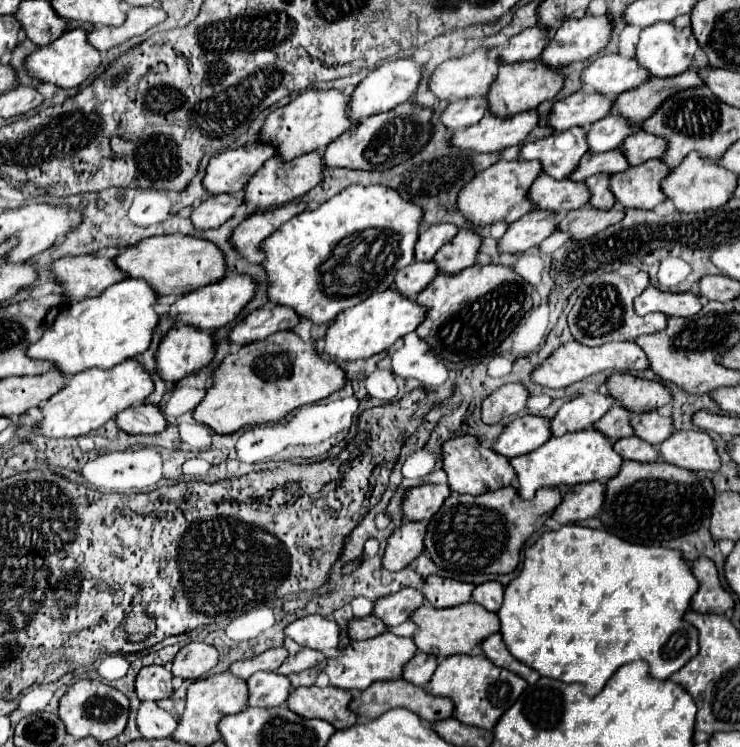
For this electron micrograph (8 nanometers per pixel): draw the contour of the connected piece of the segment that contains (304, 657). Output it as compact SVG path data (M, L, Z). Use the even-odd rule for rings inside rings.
M289 638L285 640L285 648L289 648L289 658L277 670L279 674L293 674L310 670L311 668L319 668L320 674L323 666L327 663L327 656L323 652L301 648L297 642L293 642Z

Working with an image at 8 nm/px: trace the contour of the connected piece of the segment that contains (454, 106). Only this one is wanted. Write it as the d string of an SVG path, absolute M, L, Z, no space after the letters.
M467 98L467 100L457 100L451 102L439 116L439 122L449 130L457 128L467 128L471 124L477 124L487 110L487 100L485 98Z

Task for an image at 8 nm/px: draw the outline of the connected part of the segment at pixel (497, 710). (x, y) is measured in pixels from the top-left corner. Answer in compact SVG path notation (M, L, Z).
M455 654L447 656L439 662L427 692L435 696L447 696L455 704L455 718L463 724L477 726L483 730L493 730L497 720L515 704L515 700L521 696L521 692L527 688L527 682L505 670L497 668L491 660L485 660L485 656L467 656L467 654Z

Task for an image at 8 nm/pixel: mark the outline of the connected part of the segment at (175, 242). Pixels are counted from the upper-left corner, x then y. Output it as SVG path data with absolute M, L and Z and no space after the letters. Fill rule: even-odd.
M171 234L171 236L149 236L135 246L127 246L123 254L115 256L115 266L127 274L129 278L145 280L157 296L183 296L185 292L191 292L193 288L217 282L225 274L225 262L223 254L207 240L183 236L183 234Z

